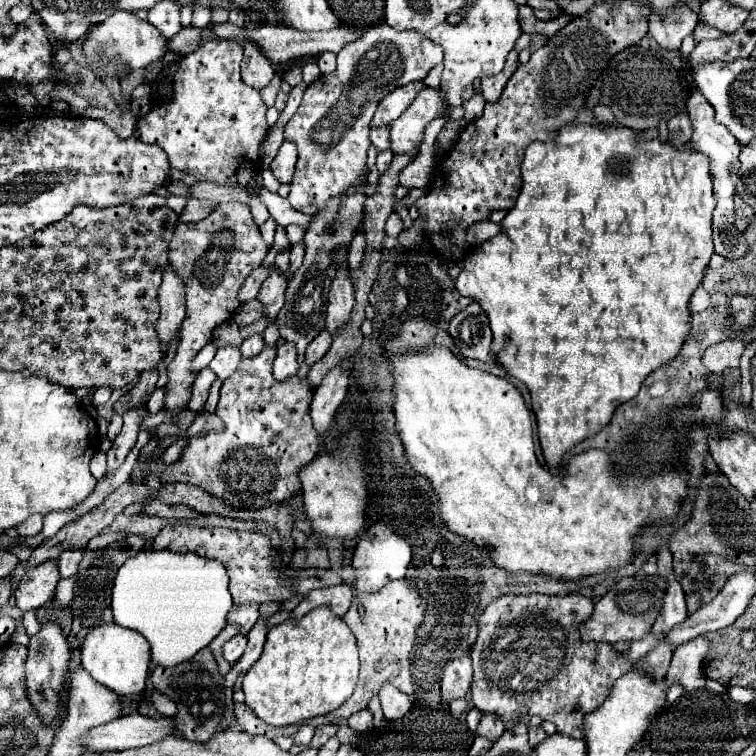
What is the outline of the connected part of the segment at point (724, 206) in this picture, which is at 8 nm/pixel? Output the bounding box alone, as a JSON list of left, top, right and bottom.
[712,198,748,260]

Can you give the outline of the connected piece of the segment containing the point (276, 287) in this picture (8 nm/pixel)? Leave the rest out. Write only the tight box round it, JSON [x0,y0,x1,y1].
[258,270,288,318]

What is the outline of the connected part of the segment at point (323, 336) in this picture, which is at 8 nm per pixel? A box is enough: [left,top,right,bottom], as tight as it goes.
[306,330,332,364]

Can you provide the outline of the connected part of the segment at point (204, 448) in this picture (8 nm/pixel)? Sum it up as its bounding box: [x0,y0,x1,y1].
[160,346,316,508]

